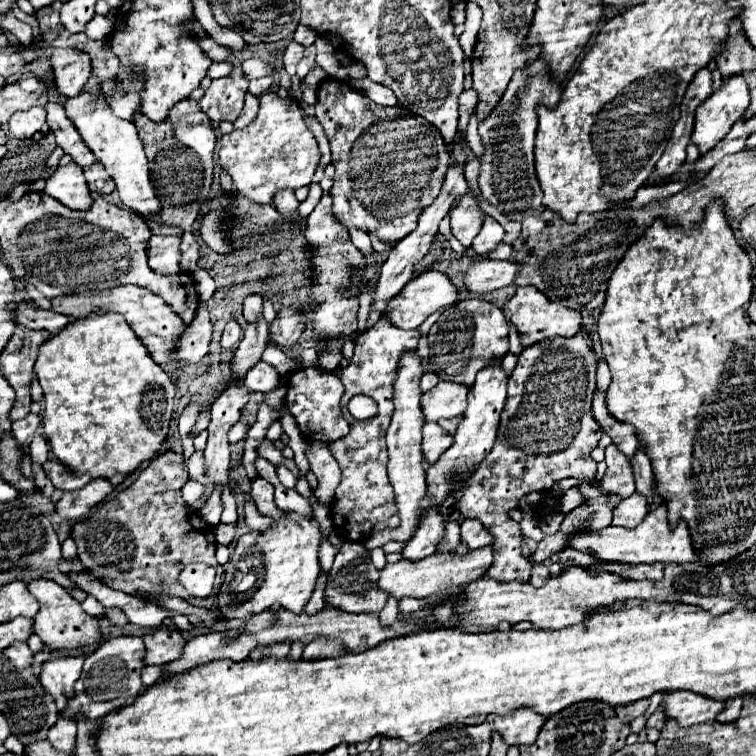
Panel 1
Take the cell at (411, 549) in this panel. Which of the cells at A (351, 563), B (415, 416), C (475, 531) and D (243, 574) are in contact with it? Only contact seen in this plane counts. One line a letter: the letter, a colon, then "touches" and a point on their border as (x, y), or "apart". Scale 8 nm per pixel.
A: apart
B: touches (414, 533)
C: apart
D: apart

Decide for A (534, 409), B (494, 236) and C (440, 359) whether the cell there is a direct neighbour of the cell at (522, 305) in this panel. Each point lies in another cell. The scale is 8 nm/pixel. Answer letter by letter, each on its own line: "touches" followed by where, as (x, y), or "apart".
A: touches (535, 343)
B: apart
C: touches (504, 316)

